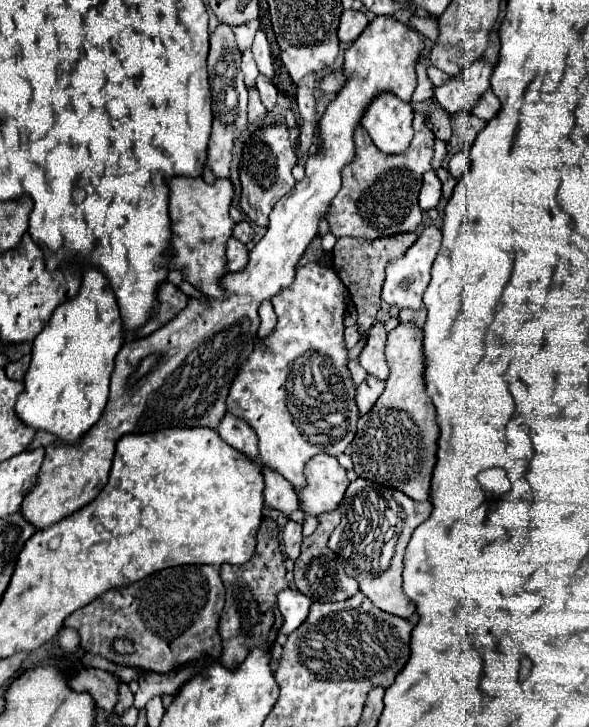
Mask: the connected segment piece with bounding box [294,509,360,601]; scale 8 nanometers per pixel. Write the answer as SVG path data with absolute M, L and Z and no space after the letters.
M334 509L330 513L322 513L318 517L318 527L310 537L304 537L302 543L302 553L296 559L296 567L294 567L294 583L298 587L298 591L302 591L304 595L310 595L312 601L346 601L350 597L354 597L360 589L358 589L358 581L354 577L348 577L344 573L344 567L338 559L338 555L334 551L328 549L328 537L334 531L334 527L340 523L340 511Z

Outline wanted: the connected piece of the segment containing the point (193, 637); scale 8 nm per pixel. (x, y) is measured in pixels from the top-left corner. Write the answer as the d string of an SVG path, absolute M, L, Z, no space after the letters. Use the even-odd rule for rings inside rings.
M182 565L182 567L170 567L158 573L152 573L124 589L112 589L104 593L100 599L92 601L90 605L82 607L80 611L72 613L64 627L72 627L80 633L84 651L92 655L102 655L108 661L122 665L122 667L136 667L142 671L152 671L152 673L170 673L178 669L180 665L188 661L196 661L204 655L210 657L220 657L222 655L222 641L218 633L218 619L224 607L224 587L222 579L218 575L218 567L214 565ZM124 637L130 639L136 647L136 653L132 657L122 657L112 651L112 641Z

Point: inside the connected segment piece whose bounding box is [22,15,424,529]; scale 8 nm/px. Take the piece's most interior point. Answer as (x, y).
(199, 351)

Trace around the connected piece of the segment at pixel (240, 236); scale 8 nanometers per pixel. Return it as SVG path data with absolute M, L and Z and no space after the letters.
M240 221L236 223L236 227L232 229L232 237L236 237L242 243L250 243L252 241L252 227L248 221Z

